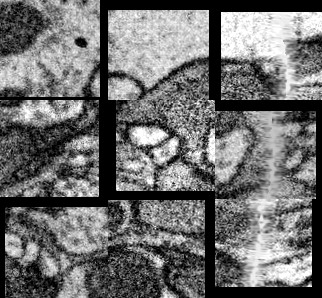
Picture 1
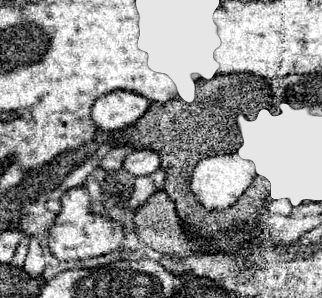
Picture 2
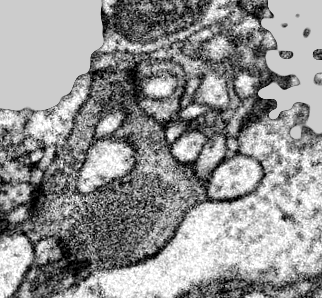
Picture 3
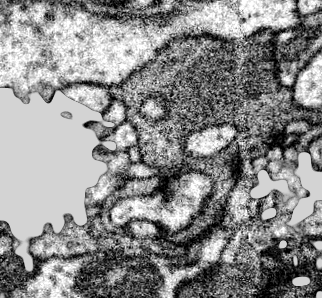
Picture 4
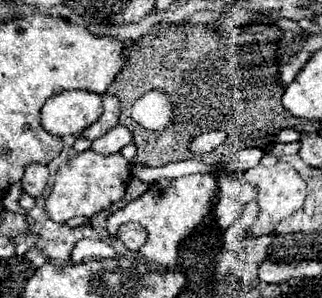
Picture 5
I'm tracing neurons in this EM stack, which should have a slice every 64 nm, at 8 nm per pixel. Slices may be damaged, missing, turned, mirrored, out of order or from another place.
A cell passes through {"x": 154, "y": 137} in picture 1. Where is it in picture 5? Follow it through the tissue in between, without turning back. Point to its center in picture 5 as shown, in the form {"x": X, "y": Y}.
{"x": 115, "y": 140}

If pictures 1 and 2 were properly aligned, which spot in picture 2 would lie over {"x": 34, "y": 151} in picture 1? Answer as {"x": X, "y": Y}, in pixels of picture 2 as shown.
{"x": 40, "y": 168}

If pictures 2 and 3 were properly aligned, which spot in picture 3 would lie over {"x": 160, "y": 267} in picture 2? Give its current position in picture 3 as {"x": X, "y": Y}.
{"x": 138, "y": 48}

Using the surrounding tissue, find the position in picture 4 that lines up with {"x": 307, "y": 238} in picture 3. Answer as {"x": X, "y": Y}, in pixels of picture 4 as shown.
{"x": 26, "y": 25}

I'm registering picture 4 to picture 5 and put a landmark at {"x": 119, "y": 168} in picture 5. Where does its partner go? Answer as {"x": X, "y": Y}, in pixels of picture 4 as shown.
{"x": 125, "y": 164}

